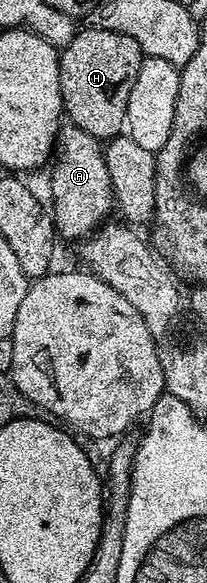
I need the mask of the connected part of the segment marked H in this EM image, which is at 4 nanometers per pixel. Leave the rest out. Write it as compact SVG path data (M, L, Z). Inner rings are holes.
M100 26L92 27L82 32L80 29L72 42L60 49L61 103L64 115L72 124L87 130L87 134L98 140L108 142L122 135L126 127L127 102L139 74L143 53L135 38Z

